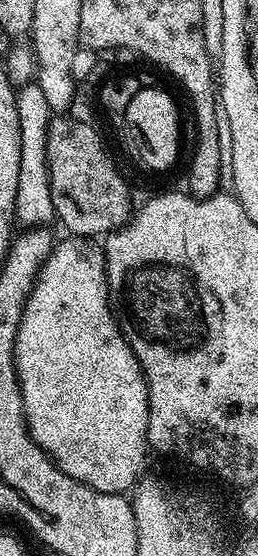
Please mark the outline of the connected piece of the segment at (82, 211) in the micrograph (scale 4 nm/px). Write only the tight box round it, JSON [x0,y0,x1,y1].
[46,115,133,238]

